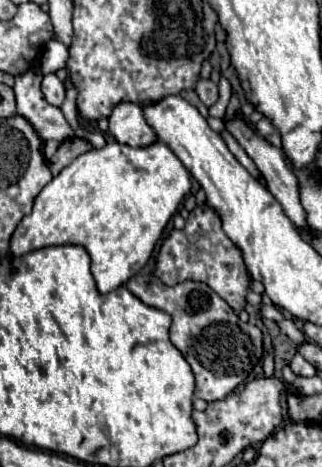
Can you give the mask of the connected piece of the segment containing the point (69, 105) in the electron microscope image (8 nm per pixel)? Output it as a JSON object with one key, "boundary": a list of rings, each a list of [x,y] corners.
{"boundary":[[[75,87],[68,88],[66,90],[65,100],[61,106],[61,110],[67,120],[67,122],[71,125],[71,127],[76,130],[81,127],[81,123],[79,121],[77,108],[76,108],[76,98],[78,95],[78,91]]]}

